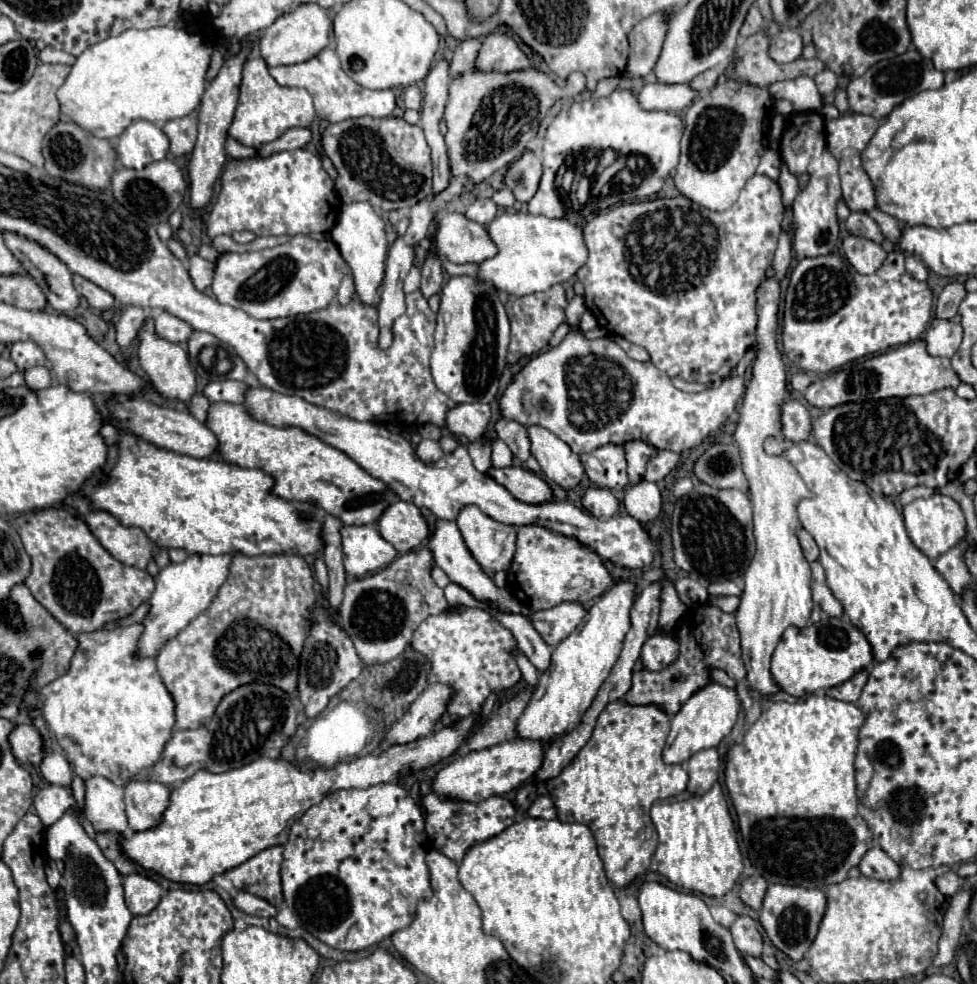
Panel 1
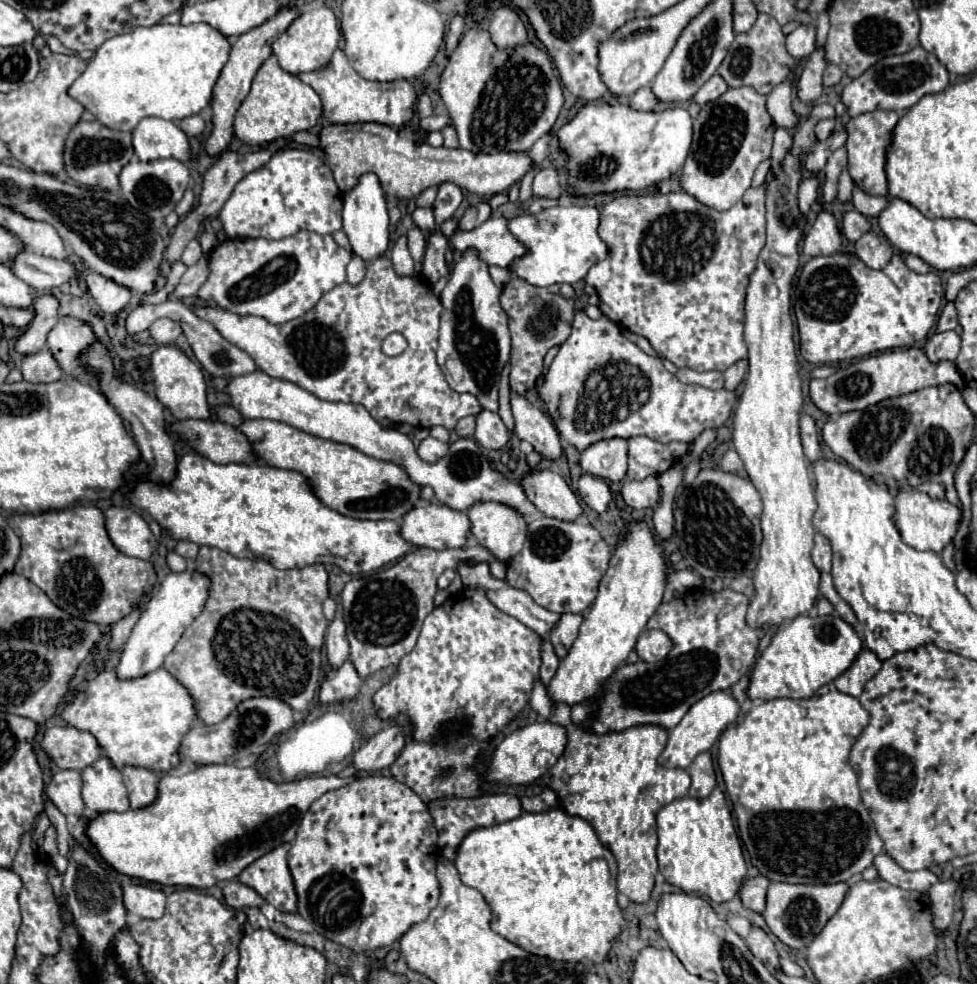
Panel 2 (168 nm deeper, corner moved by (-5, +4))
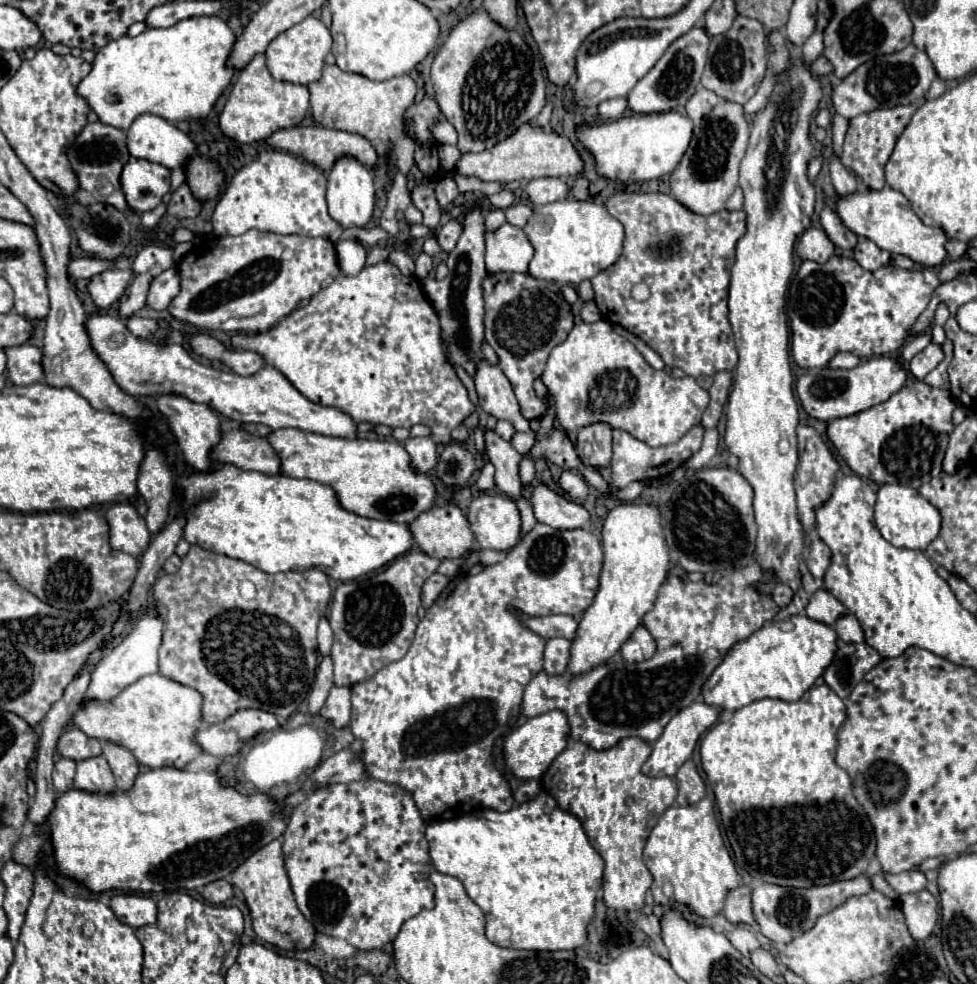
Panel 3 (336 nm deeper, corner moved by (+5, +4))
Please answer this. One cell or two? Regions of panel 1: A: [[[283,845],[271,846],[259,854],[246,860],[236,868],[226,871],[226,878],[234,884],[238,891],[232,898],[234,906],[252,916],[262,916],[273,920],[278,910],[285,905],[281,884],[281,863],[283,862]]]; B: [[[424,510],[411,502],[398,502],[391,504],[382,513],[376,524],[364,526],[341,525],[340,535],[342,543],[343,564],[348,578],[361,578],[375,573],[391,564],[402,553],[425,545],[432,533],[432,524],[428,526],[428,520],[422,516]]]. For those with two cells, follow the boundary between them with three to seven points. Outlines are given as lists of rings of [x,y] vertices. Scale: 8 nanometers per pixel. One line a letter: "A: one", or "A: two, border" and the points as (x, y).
A: two, border (238, 890), (249, 891), (265, 899), (278, 909)
B: two, border (376, 524), (379, 533), (399, 554)

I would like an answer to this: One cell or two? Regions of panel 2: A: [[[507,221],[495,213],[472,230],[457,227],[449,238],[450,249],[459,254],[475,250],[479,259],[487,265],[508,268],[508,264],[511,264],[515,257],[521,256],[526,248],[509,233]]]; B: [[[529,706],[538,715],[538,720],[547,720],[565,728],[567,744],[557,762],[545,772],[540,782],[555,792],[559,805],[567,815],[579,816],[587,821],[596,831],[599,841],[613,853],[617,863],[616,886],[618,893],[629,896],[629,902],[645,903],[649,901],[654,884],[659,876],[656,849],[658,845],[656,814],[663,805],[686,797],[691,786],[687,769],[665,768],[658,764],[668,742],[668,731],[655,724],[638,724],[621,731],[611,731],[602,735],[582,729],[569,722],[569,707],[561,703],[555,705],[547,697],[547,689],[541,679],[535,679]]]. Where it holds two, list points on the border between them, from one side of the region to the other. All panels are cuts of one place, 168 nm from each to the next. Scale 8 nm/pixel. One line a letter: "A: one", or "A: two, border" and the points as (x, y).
A: one
B: one

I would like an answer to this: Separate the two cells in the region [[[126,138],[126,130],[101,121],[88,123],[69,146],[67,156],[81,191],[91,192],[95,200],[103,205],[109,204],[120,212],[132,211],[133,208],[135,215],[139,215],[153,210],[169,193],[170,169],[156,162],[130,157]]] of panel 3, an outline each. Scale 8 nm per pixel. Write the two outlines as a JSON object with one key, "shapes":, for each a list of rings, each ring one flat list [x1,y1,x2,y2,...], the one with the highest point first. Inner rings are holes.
{"shapes":[[[101,121,86,124,77,139,69,146,67,156,78,178,80,190,91,192,97,202,113,206,120,212,129,207,121,187,121,174,130,154,126,145,127,131,103,124]],[[129,157,125,163,121,174,121,187,125,194,129,210,135,210,139,215,142,212,153,210,160,202,163,196,169,193,170,188,170,169,162,164,156,164,149,160]]]}

